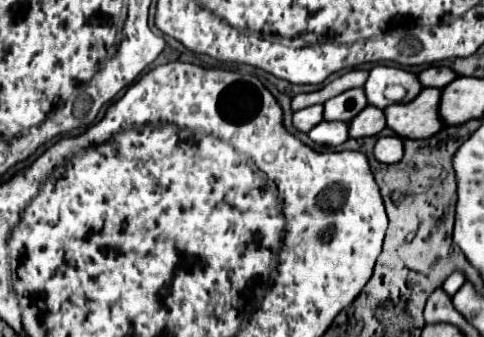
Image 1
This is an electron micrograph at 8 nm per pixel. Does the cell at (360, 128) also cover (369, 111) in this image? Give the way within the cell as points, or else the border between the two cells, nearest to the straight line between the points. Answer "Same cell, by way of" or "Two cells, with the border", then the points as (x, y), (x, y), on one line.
Same cell, by way of (362, 120)

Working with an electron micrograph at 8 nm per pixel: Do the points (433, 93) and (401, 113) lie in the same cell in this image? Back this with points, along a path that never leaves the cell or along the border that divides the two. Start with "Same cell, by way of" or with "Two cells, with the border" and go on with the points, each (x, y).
Same cell, by way of (416, 105)

